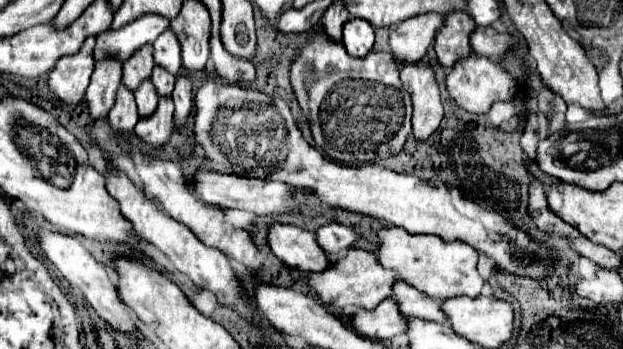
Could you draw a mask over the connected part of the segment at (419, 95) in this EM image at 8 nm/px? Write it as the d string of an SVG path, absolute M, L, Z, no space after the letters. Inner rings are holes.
M419 60L415 64L405 62L401 66L401 78L413 100L413 136L417 140L425 140L439 128L443 118L435 72L427 60Z

